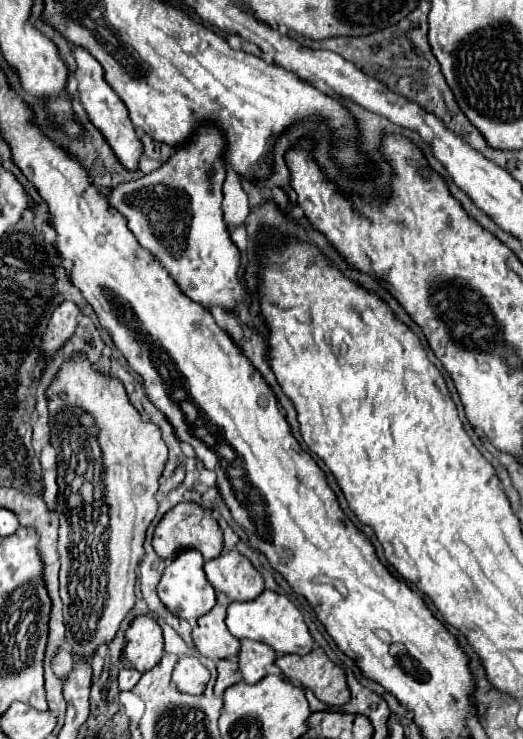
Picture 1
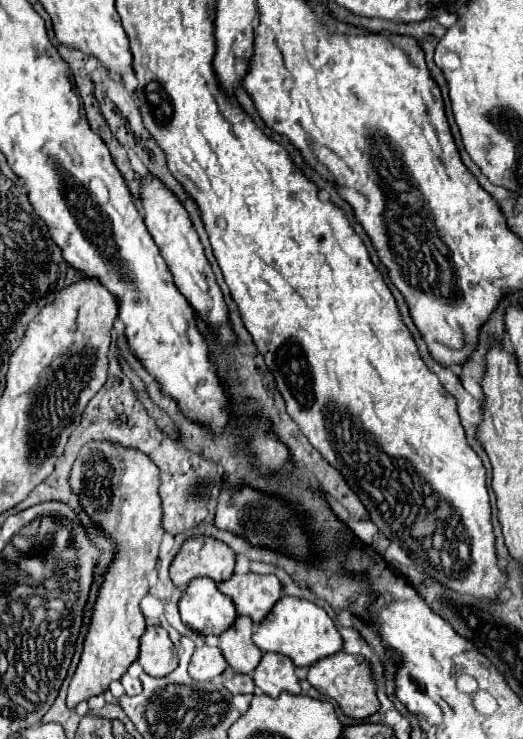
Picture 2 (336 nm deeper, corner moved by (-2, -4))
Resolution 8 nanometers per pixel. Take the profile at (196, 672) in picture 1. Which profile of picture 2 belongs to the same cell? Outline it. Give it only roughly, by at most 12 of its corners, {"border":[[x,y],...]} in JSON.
{"border":[[216,646],[196,648],[188,672],[212,680],[228,668]]}

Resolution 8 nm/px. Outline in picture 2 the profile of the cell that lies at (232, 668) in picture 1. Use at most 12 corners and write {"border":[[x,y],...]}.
{"border":[[226,668],[222,678],[232,694],[256,690],[250,674]]}

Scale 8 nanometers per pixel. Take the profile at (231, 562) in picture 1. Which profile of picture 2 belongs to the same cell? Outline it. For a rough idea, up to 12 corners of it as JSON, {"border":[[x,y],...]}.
{"border":[[234,574],[218,584],[240,616],[258,624],[282,596],[274,574]]}

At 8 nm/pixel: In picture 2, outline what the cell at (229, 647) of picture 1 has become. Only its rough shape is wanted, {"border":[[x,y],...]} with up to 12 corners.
{"border":[[238,616],[220,634],[220,650],[236,670],[250,674],[262,650],[252,642],[252,620]]}

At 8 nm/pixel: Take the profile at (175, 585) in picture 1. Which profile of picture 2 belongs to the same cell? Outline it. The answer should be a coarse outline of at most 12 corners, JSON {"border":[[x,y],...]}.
{"border":[[210,578],[180,598],[180,616],[198,634],[236,622],[234,602]]}

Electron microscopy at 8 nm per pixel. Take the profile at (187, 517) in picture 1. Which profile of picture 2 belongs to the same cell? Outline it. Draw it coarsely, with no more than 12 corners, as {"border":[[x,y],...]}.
{"border":[[208,536],[184,542],[170,566],[184,590],[194,578],[216,584],[234,574],[236,554]]}

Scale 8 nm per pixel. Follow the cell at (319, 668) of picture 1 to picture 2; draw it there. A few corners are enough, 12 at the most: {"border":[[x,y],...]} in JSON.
{"border":[[340,652],[308,682],[342,712],[364,720],[380,708],[364,656]]}

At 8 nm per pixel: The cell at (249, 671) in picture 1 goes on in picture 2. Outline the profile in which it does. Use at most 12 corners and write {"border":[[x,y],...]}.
{"border":[[266,652],[254,684],[268,696],[300,694],[290,658]]}

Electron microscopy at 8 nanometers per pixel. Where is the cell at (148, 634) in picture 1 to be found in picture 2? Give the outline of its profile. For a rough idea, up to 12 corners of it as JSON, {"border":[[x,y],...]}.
{"border":[[162,626],[146,628],[138,662],[150,676],[178,666],[174,644]]}

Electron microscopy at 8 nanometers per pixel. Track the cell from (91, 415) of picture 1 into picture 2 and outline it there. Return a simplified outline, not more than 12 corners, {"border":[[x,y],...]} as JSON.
{"border":[[110,442],[70,484],[116,542],[68,708],[138,658],[162,542],[158,466]]}

